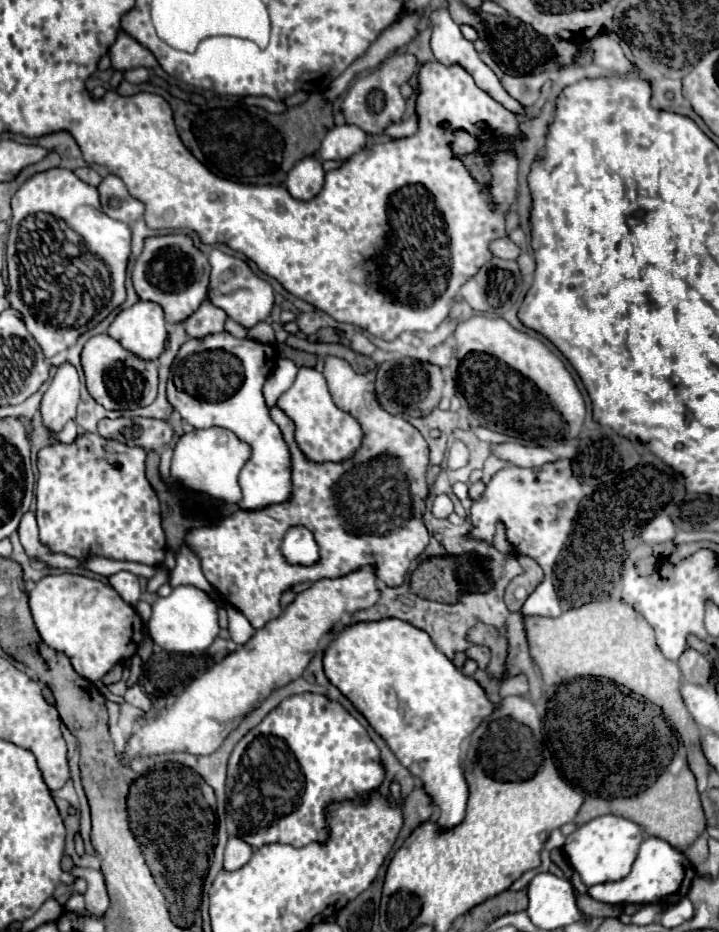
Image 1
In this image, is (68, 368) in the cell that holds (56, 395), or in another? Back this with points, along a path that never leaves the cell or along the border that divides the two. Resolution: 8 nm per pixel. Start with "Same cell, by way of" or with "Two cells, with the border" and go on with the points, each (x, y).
Same cell, by way of (61, 382)

